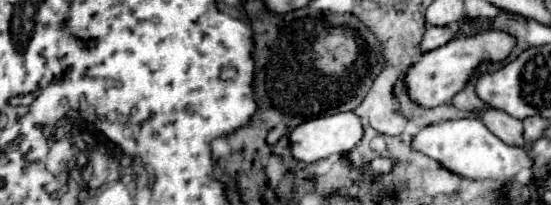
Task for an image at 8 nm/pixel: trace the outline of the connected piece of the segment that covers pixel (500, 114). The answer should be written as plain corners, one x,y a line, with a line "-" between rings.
484,111
484,113
478,113
476,117
480,117
488,129
498,137
502,139
504,143
508,145
516,145
516,147
526,147
526,141
524,141
524,127
522,127
522,121
504,113
504,111

